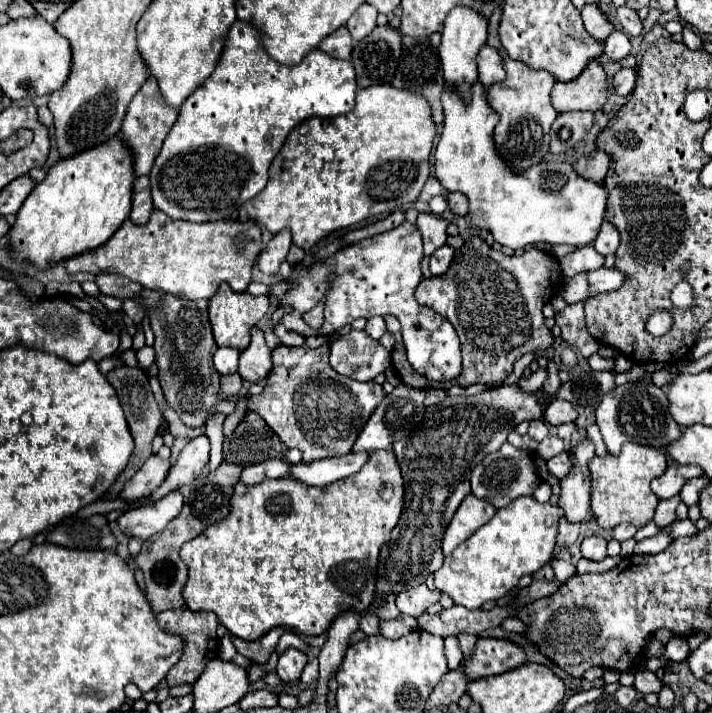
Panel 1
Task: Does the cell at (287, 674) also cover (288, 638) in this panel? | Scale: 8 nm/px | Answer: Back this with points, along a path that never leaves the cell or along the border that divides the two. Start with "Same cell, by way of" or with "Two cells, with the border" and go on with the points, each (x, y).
Two cells, with the border (279, 654), (283, 653), (283, 651), (287, 651), (287, 649), (292, 648), (298, 649), (298, 651), (302, 651), (307, 654)

